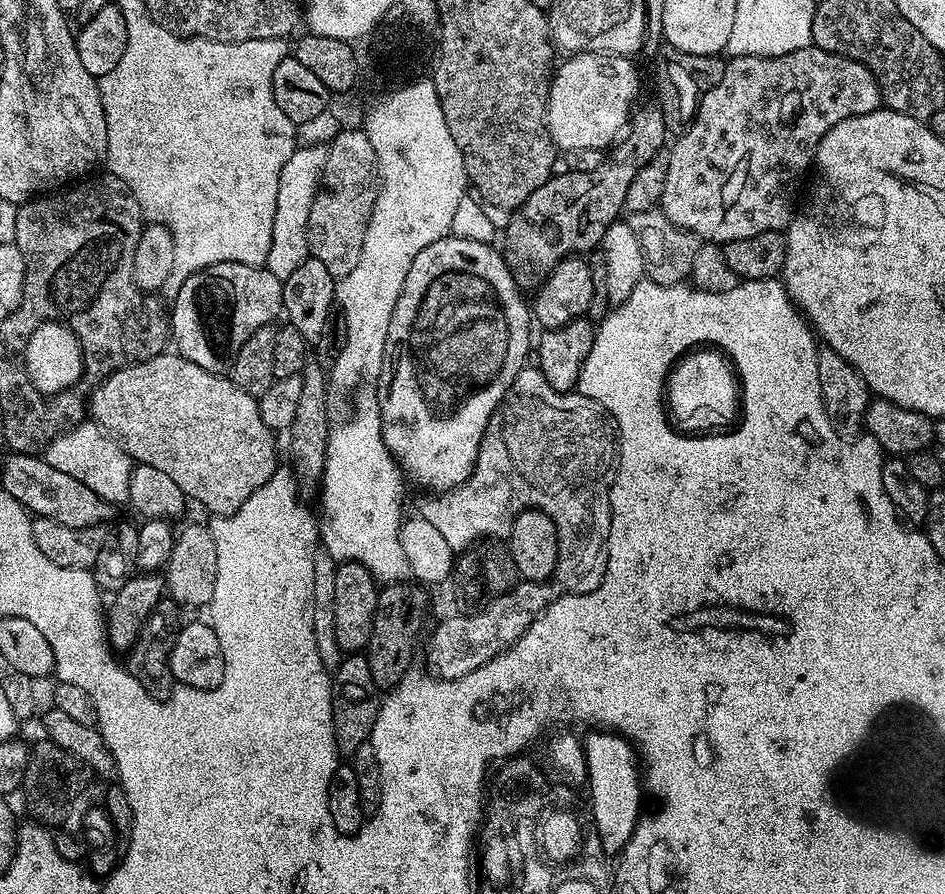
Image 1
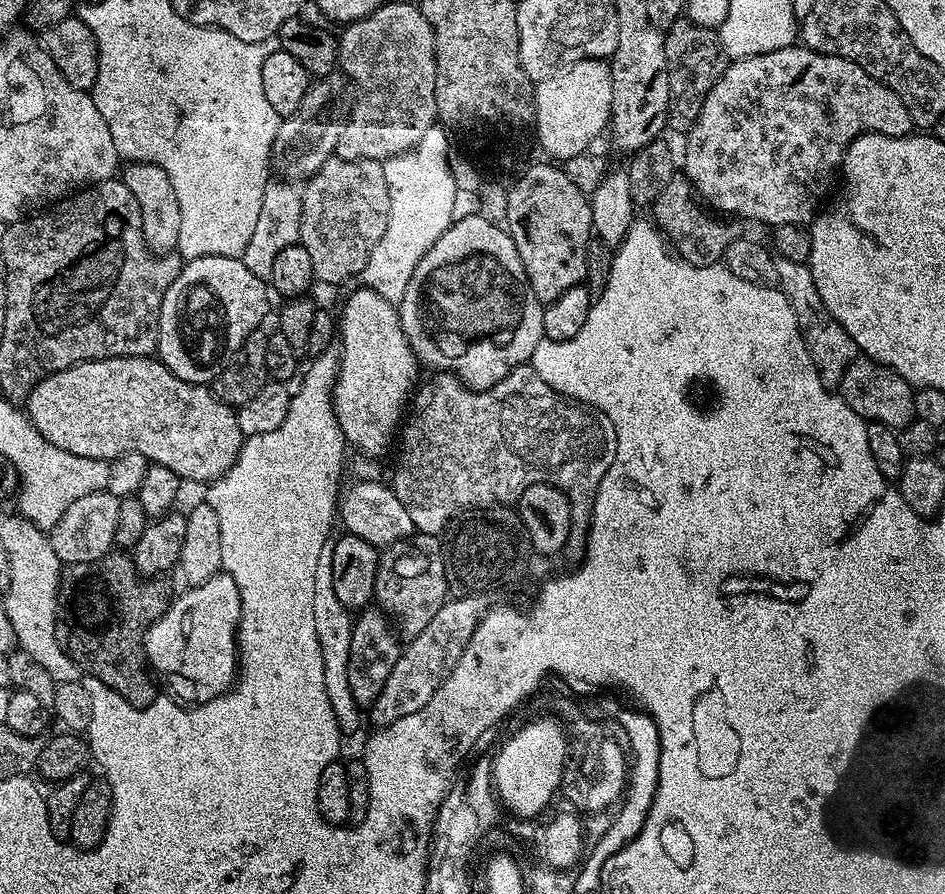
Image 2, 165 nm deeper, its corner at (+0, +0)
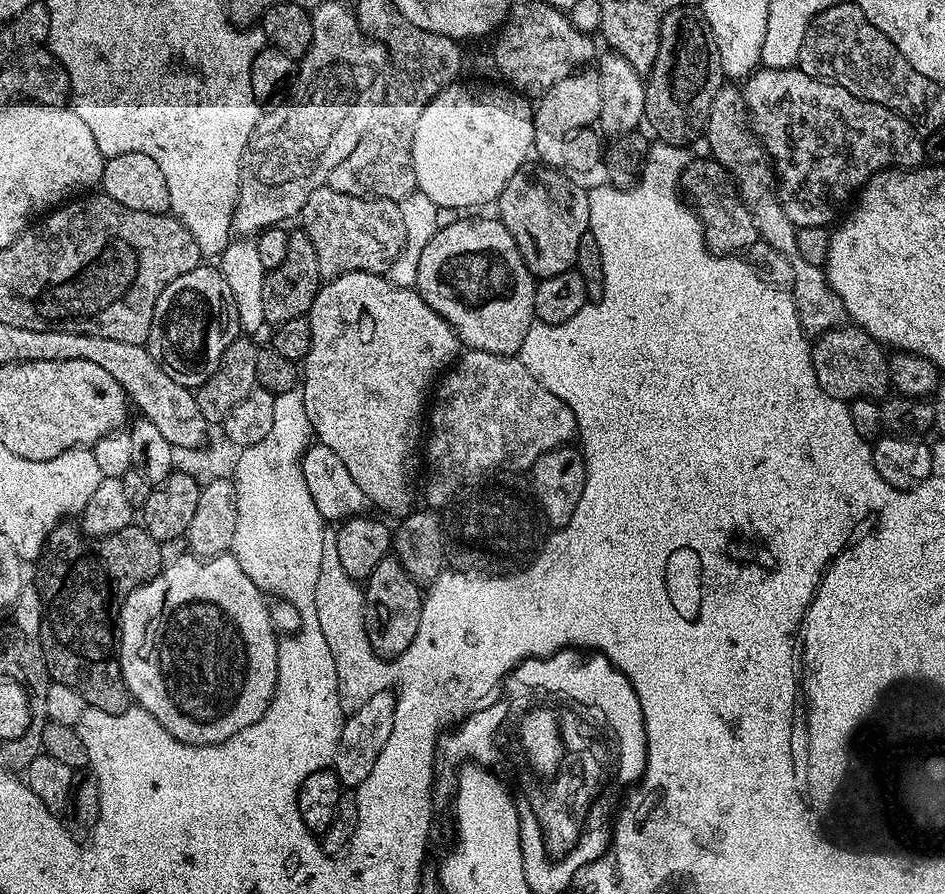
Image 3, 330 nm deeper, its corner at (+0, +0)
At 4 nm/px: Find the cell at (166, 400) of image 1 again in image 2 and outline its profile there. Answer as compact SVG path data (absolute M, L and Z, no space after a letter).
M144 354L87 360L50 374L32 387L26 401L26 415L51 444L62 450L109 462L122 454L137 452L151 463L174 470L184 482L211 482L225 476L236 465L246 439L233 405L224 403L211 387L186 382L159 359Z

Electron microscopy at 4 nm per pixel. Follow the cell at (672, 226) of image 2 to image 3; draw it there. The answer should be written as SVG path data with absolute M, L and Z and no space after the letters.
M689 159L687 166L680 170L680 190L704 229L706 246L717 257L743 253L757 241L758 226L754 226L754 218L746 210L731 174L718 161Z

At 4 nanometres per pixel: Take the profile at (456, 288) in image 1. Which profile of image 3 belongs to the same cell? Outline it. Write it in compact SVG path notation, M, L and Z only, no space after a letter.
M459 218L453 225L437 228L434 238L426 242L422 258L418 258L418 278L415 289L420 297L460 337L461 345L477 348L490 354L510 356L519 353L526 330L536 320L534 294L537 281L526 266L514 238L499 219L466 220Z

